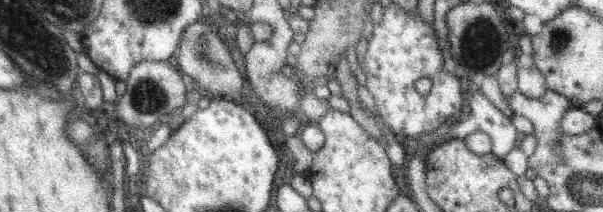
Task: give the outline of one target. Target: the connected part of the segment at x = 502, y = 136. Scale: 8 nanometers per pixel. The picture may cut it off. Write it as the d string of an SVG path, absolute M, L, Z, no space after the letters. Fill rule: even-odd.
M480 92L471 94L467 106L469 106L470 114L466 116L466 118L473 118L473 126L471 126L471 128L473 128L473 130L481 130L481 132L489 135L492 144L491 153L493 153L495 157L500 159L502 156L505 156L511 148L515 147L516 141L518 140L518 133L511 119L505 118L485 96L482 96Z

